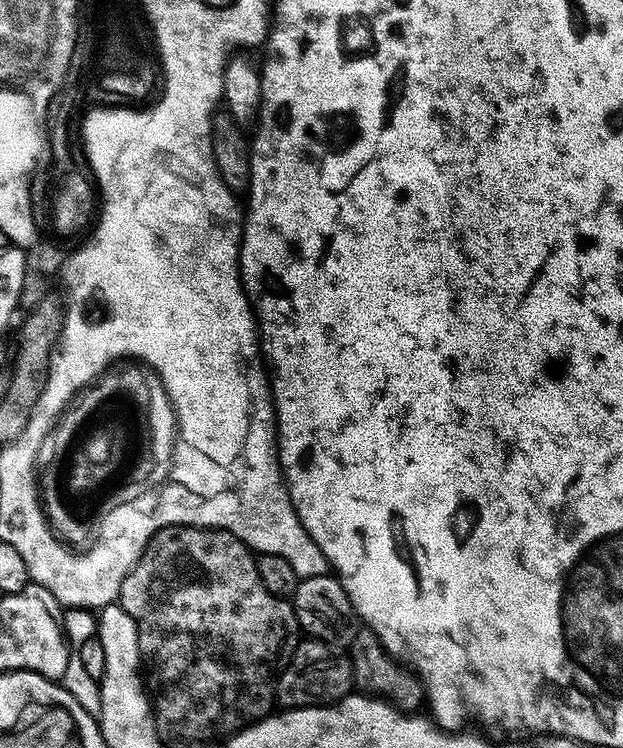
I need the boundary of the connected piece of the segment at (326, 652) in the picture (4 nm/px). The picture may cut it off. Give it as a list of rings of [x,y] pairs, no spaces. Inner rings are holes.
[[[311,638],[301,639],[296,645],[294,654],[288,659],[288,665],[276,682],[275,703],[281,709],[307,708],[323,706],[341,700],[349,695],[354,688],[351,655],[343,648],[333,648],[332,645]]]

